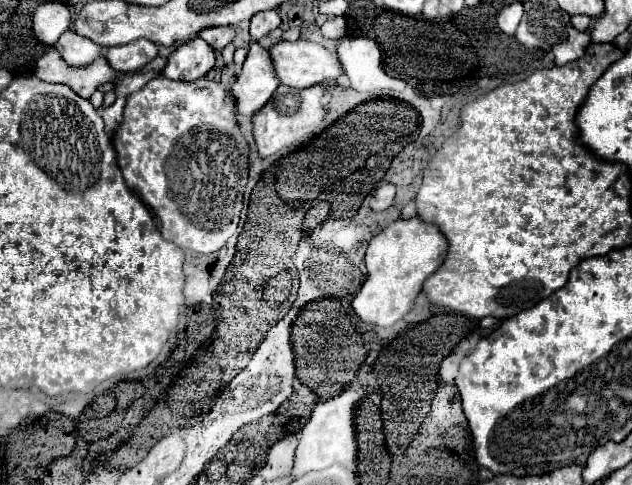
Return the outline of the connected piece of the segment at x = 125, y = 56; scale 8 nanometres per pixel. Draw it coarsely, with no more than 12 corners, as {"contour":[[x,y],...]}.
{"contour":[[149,40],[129,42],[105,50],[115,70],[145,66],[157,56],[157,44]]}

